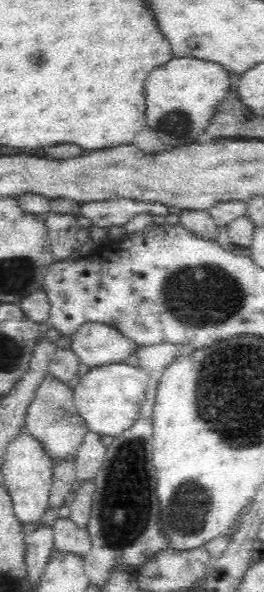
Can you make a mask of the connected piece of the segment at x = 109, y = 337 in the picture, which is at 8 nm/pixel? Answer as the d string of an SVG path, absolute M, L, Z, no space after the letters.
M88 321L80 325L71 338L80 363L90 368L123 362L137 344L104 321Z

